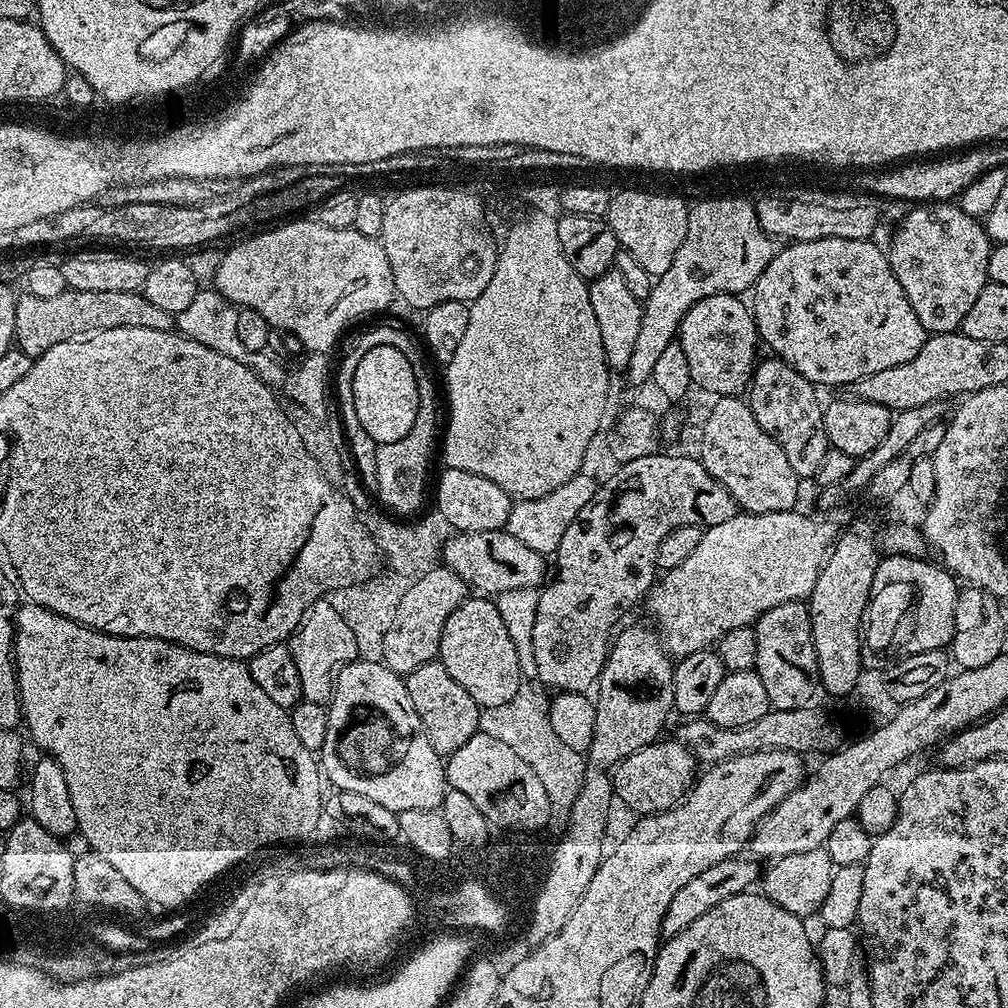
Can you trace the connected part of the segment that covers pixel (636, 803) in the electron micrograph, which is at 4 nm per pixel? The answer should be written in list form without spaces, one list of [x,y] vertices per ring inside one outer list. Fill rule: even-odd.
[[[661,738],[627,756],[612,769],[610,775],[612,790],[619,803],[621,800],[626,807],[633,808],[636,814],[665,812],[667,808],[676,807],[688,795],[698,776],[698,761],[679,739]]]

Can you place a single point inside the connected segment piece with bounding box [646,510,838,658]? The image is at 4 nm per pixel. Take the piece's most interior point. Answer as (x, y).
(758, 560)

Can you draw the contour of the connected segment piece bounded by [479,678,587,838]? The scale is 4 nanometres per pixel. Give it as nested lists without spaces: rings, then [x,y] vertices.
[[[522,680],[510,702],[481,711],[479,731],[498,739],[498,742],[506,742],[506,746],[514,750],[514,754],[522,758],[541,777],[551,806],[551,817],[545,824],[545,829],[553,835],[552,837],[559,838],[568,828],[569,812],[581,790],[587,765],[580,752],[570,750],[558,741],[549,720],[549,703],[548,690],[539,680]]]

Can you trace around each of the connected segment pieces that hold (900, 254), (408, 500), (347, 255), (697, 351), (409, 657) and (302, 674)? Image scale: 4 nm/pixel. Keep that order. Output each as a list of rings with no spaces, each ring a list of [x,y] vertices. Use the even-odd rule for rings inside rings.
[[[924,202],[912,206],[900,220],[892,245],[887,245],[888,261],[898,278],[898,286],[906,294],[918,322],[922,322],[925,333],[954,332],[959,329],[962,318],[966,318],[970,306],[974,306],[978,294],[990,283],[988,278],[988,259],[994,244],[988,239],[988,232],[977,217],[966,214],[956,202]]]
[[[408,360],[410,366],[414,366],[414,382],[418,382],[418,418],[414,418],[414,426],[410,426],[410,434],[406,438],[398,438],[398,442],[393,444],[379,445],[377,450],[377,484],[374,489],[375,495],[380,495],[380,500],[385,504],[387,511],[392,514],[401,512],[401,517],[408,518],[413,514],[419,513],[424,507],[424,491],[429,491],[430,476],[428,480],[428,467],[432,464],[432,451],[438,448],[438,428],[436,432],[436,380],[432,377],[432,372],[428,367],[429,361]]]
[[[314,218],[292,220],[289,224],[282,225],[281,228],[272,228],[269,232],[260,232],[257,236],[252,236],[249,240],[244,240],[241,244],[234,245],[221,258],[220,265],[216,268],[214,288],[232,305],[239,306],[240,308],[249,308],[258,314],[262,314],[262,318],[266,318],[269,329],[276,330],[276,328],[281,328],[282,331],[289,332],[309,353],[327,354],[337,347],[338,341],[353,327],[351,324],[355,320],[360,320],[363,316],[372,316],[375,312],[386,311],[391,306],[392,299],[395,301],[398,296],[394,286],[394,274],[390,270],[390,258],[386,258],[386,250],[380,244],[379,239],[363,236],[361,232],[356,231],[355,227],[331,228],[330,226],[322,226]]]
[[[719,292],[702,298],[682,318],[678,342],[690,365],[693,385],[713,397],[740,396],[752,382],[752,370],[758,363],[758,333],[751,307],[739,295]]]
[[[433,566],[422,578],[409,583],[397,604],[397,609],[394,610],[394,622],[382,638],[382,663],[407,678],[414,670],[418,670],[418,666],[437,659],[442,626],[469,592],[470,588],[466,581],[458,578],[454,570],[443,566]]]
[[[328,598],[318,599],[312,604],[299,628],[291,634],[290,647],[294,666],[298,668],[303,699],[323,705],[327,705],[332,699],[332,682],[336,678],[336,673],[345,664],[357,659],[359,650],[353,631],[346,626]]]

